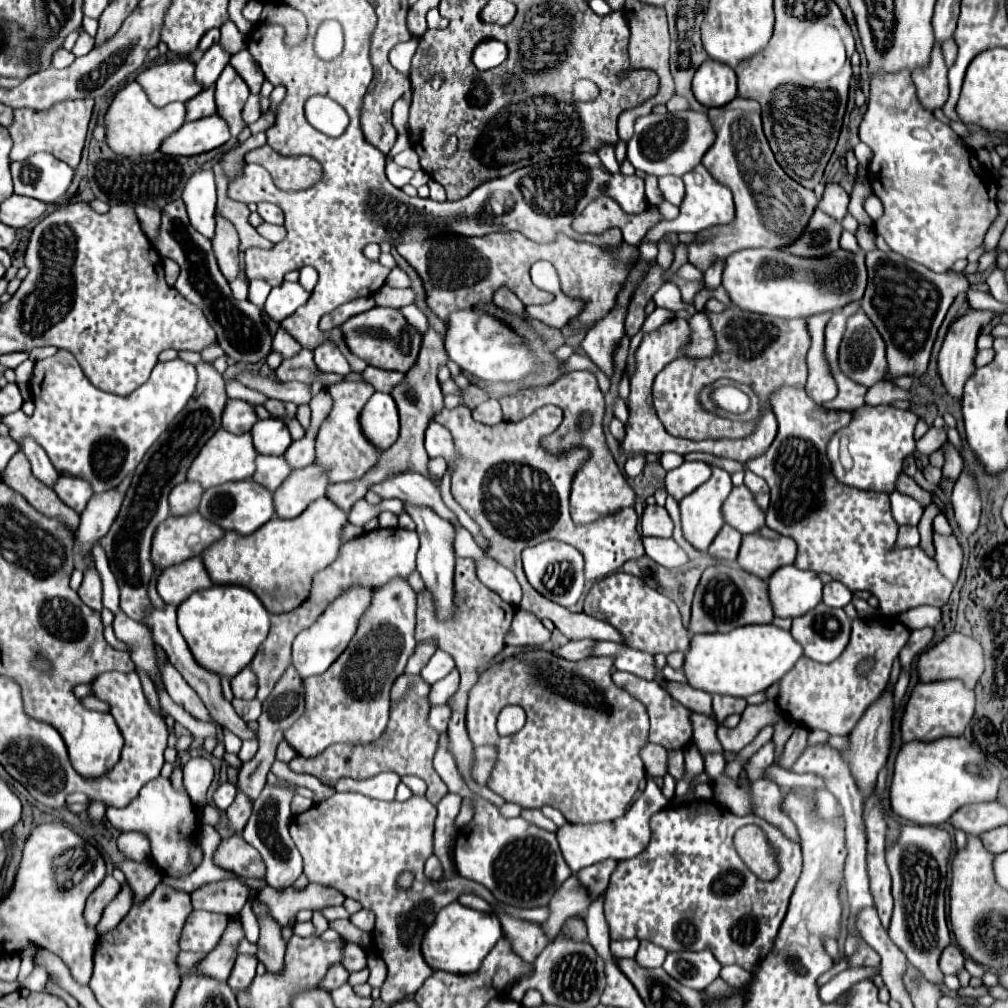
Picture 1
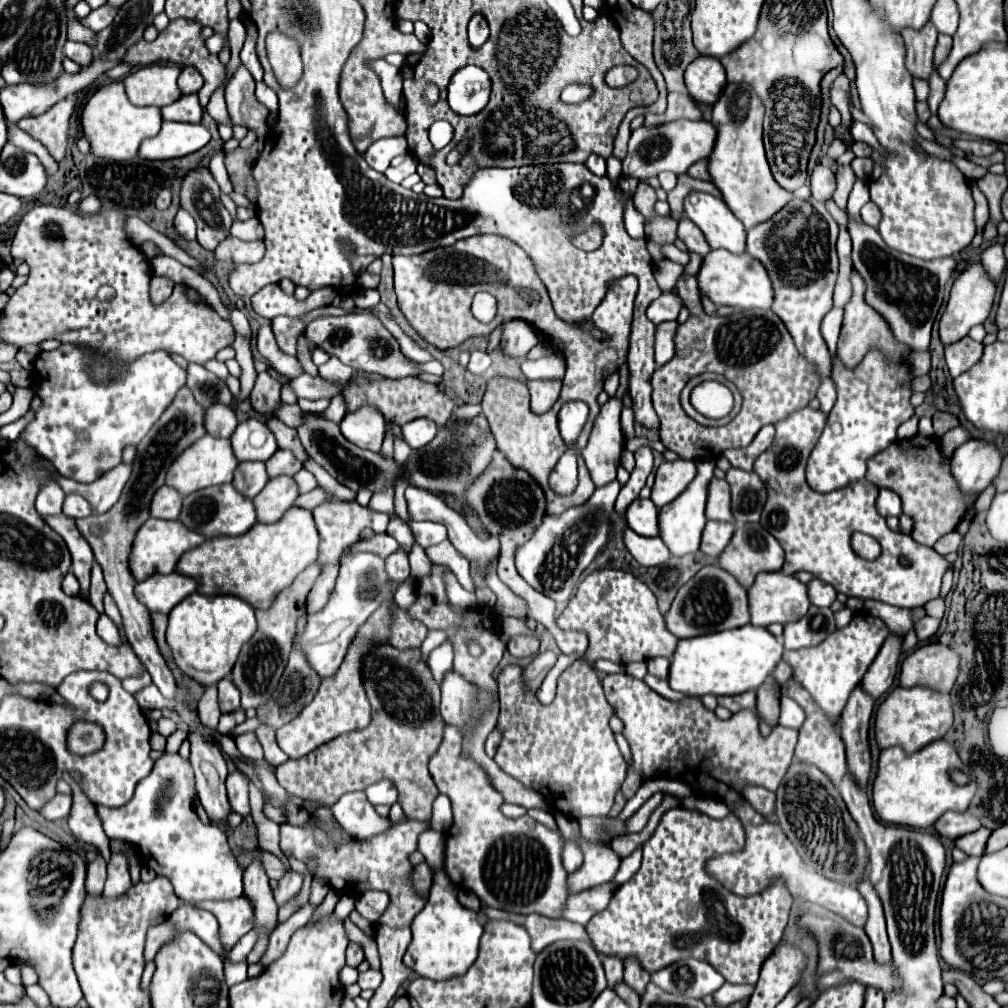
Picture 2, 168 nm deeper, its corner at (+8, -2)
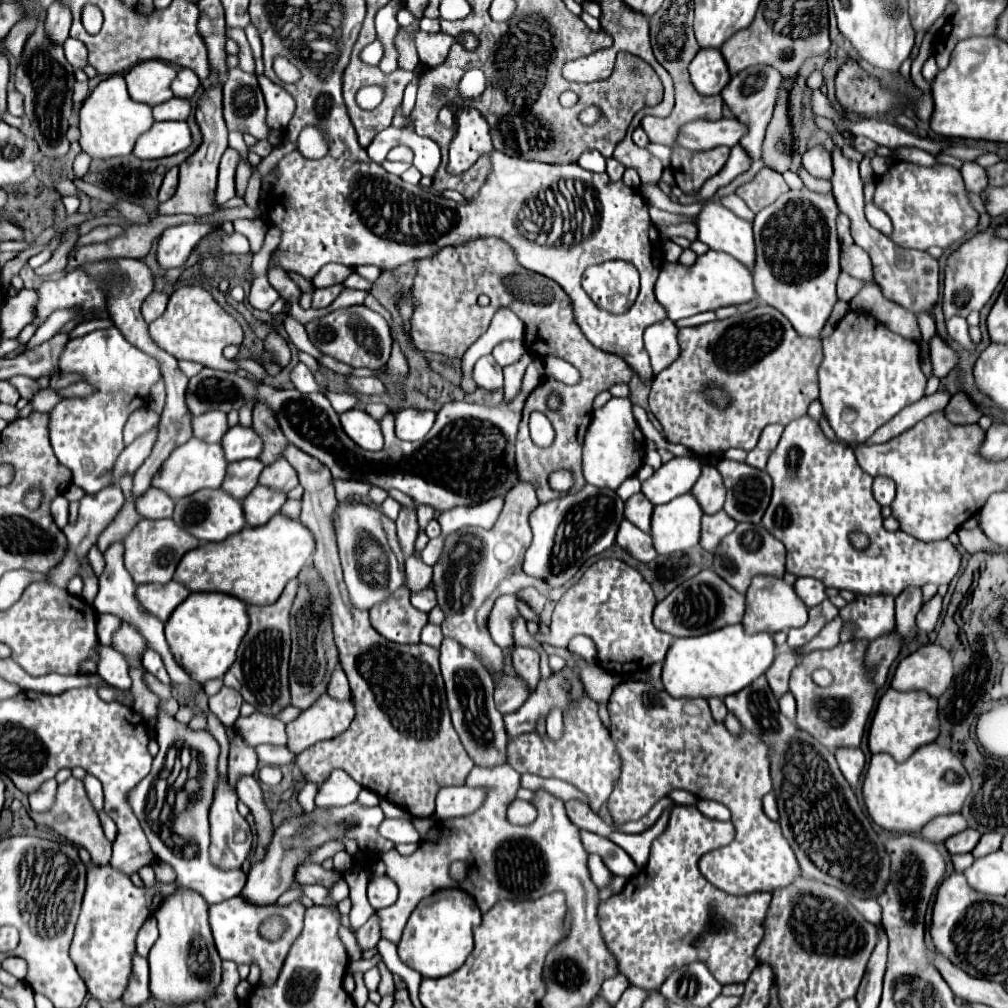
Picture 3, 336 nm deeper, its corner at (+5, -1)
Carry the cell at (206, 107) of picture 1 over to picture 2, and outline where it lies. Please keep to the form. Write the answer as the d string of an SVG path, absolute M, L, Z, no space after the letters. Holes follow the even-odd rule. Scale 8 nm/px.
M198 94L180 96L180 100L162 108L162 118L172 122L200 122L202 106L198 104Z

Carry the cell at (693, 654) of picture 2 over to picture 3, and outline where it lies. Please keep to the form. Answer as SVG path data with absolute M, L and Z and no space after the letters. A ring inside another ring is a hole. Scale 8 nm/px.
M729 625L699 637L675 639L663 661L661 681L673 697L727 697L763 675L775 659L775 643L769 633L747 635L741 625Z

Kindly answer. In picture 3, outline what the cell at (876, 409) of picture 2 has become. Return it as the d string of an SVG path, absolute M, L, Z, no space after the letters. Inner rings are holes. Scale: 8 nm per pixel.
M849 311L837 323L835 331L827 339L823 339L823 361L819 365L819 401L837 437L849 445L867 441L903 407L919 401L925 395L925 383L927 377L923 375L919 365L919 345L893 333L885 323L877 321L867 311Z

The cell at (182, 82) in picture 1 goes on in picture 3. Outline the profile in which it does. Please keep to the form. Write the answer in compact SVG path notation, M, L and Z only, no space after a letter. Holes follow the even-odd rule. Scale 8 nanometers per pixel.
M141 61L125 73L129 97L139 103L159 105L173 97L171 81L175 79L175 67L163 61Z

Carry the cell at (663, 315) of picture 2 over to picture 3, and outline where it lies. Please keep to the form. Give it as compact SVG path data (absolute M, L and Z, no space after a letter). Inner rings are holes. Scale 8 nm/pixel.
M709 249L705 255L699 255L691 267L681 263L665 261L655 283L655 295L663 307L667 307L667 315L671 321L679 321L683 317L691 317L703 311L715 311L727 305L741 305L755 299L753 275L745 269L735 257Z

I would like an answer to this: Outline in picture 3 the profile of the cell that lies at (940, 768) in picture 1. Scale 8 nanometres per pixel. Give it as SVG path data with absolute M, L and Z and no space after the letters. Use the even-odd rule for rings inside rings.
M937 743L919 747L907 761L897 763L887 753L871 757L863 779L863 801L871 819L889 833L919 833L937 815L959 813L963 799L971 791L971 779L963 763Z

